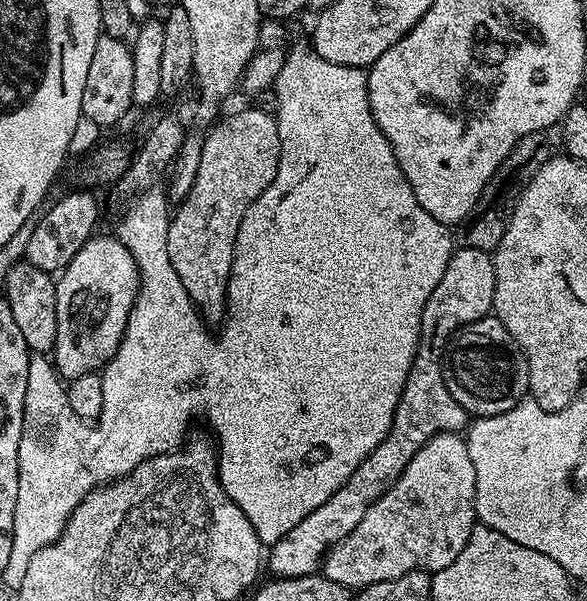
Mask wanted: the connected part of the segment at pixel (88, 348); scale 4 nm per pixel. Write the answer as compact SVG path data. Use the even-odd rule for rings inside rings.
M92 235L87 240L55 282L53 369L67 383L79 376L99 373L110 361L127 330L127 320L139 293L139 268L133 255L118 236L99 236Z

